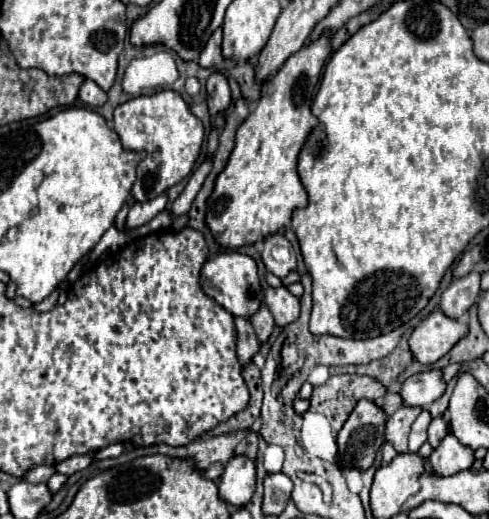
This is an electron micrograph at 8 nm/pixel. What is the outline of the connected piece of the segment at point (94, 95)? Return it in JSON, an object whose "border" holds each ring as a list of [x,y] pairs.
{"border":[[[85,79],[81,83],[81,87],[79,87],[79,99],[85,101],[89,107],[99,107],[99,105],[105,103],[107,95],[105,95],[105,91],[95,81]]]}

